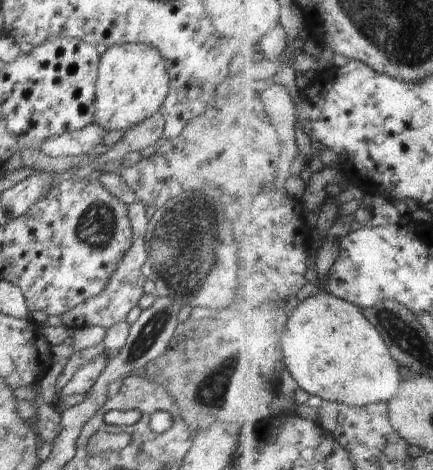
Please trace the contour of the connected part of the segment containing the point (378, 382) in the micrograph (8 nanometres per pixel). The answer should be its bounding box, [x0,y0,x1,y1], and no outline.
[282,288,404,407]

